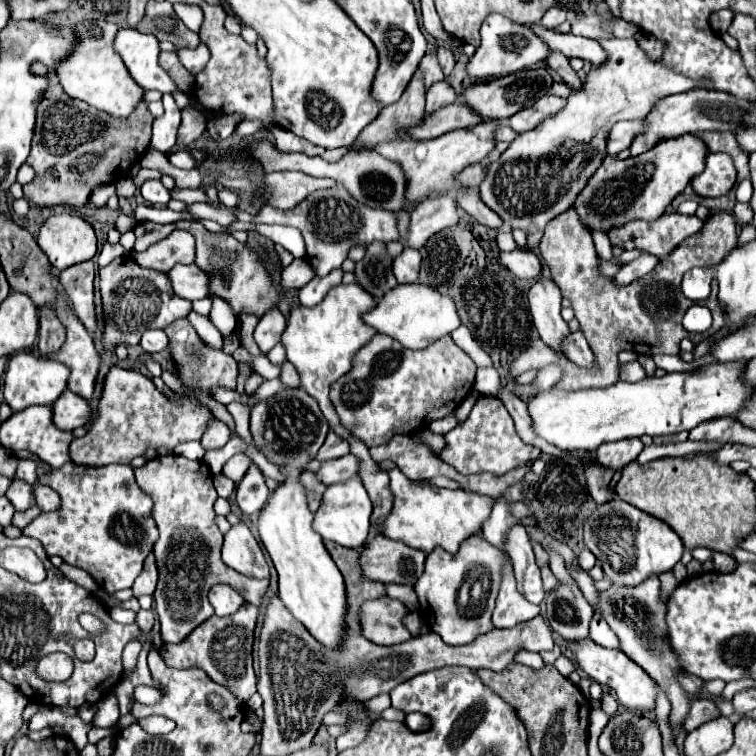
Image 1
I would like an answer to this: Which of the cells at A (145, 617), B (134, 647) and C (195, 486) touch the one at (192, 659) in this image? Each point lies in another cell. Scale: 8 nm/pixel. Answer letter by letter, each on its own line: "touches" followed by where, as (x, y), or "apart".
A: apart
B: apart
C: touches (190, 632)

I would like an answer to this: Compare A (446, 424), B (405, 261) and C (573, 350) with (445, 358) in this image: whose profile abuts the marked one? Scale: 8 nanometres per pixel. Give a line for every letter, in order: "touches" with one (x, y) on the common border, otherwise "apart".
A: touches (439, 419)
B: apart
C: apart

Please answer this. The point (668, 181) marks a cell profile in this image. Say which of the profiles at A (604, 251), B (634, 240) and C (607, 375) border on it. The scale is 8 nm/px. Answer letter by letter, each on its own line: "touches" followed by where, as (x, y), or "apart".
A: touches (601, 231)
B: touches (639, 219)
C: touches (580, 220)

